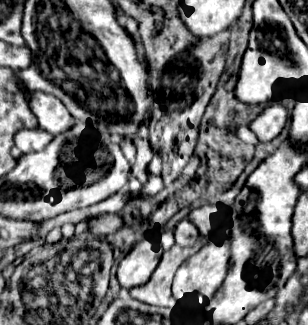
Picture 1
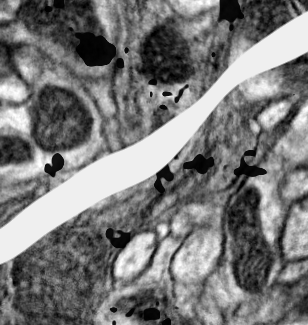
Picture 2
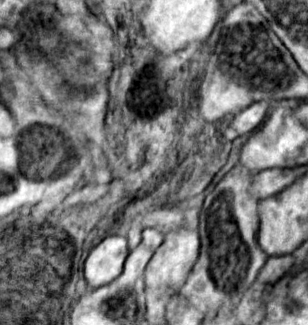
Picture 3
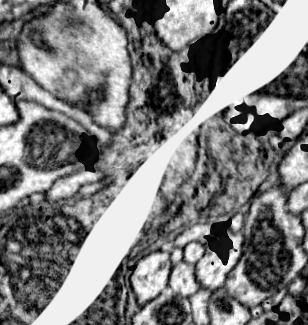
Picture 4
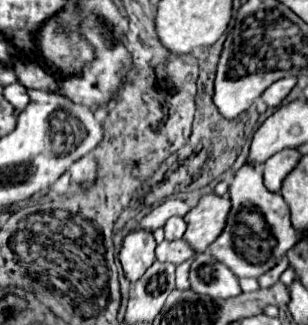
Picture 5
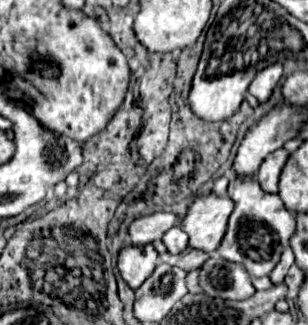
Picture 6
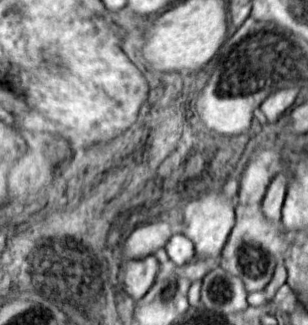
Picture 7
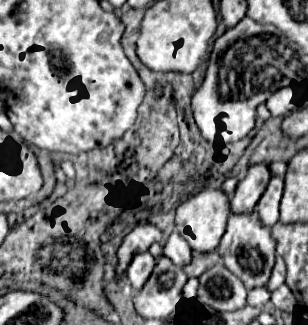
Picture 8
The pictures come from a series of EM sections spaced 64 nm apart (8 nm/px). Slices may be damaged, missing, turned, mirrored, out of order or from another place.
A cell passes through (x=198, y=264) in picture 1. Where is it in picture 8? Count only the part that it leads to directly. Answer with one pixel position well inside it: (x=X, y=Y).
(x=202, y=220)

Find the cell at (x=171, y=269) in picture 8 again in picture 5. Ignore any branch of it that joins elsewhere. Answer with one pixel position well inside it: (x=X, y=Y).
(x=147, y=299)

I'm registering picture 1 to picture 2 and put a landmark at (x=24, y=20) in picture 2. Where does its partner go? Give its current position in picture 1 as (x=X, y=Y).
(x=37, y=66)

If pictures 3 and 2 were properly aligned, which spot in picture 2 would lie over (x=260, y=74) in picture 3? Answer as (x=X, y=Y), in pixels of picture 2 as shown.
(x=292, y=73)

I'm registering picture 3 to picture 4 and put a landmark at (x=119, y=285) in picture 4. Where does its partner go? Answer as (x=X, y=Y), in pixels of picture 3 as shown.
(x=72, y=268)

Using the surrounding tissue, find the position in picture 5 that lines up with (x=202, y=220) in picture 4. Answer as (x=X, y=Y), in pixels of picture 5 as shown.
(x=188, y=192)

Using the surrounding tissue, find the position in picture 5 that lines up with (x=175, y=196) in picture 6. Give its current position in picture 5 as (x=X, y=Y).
(x=180, y=187)

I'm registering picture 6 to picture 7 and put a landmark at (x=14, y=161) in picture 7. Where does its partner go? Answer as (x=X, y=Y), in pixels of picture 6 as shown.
(x=15, y=165)

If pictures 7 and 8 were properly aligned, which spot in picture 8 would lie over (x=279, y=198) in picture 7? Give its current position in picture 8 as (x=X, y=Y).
(x=277, y=195)

